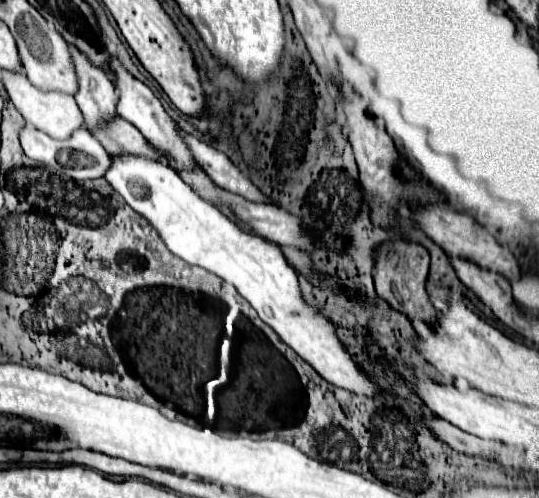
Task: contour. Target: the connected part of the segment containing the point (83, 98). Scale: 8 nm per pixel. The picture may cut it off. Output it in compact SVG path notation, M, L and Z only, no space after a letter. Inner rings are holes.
M69 44L75 74L77 74L77 106L81 108L89 126L101 124L105 118L115 114L115 88L109 76L97 68L81 50Z

